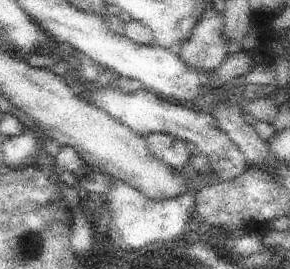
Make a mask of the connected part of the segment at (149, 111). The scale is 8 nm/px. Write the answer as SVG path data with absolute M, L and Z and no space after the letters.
M74 62L69 68L67 81L71 86L90 103L105 110L110 116L123 122L134 132L143 137L152 133L168 133L177 136L184 142L194 144L198 151L208 157L211 163L210 170L217 174L218 180L232 180L247 169L248 162L245 154L232 142L226 131L222 130L214 115L205 113L194 106L164 98L144 87L131 92L125 92L118 85L113 86L109 82L106 87L96 87L94 83L81 79L81 72L77 66L77 62Z

